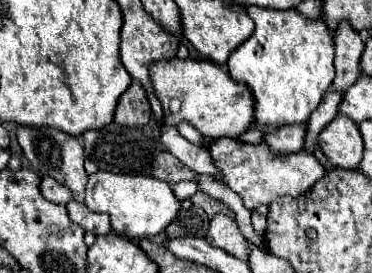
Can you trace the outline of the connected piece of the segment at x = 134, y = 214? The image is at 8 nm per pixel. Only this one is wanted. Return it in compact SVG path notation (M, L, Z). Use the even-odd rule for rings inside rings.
M99 170L89 176L85 190L85 204L95 212L111 216L111 228L117 236L139 240L161 234L181 208L181 200L173 194L169 184L149 176L129 176Z

